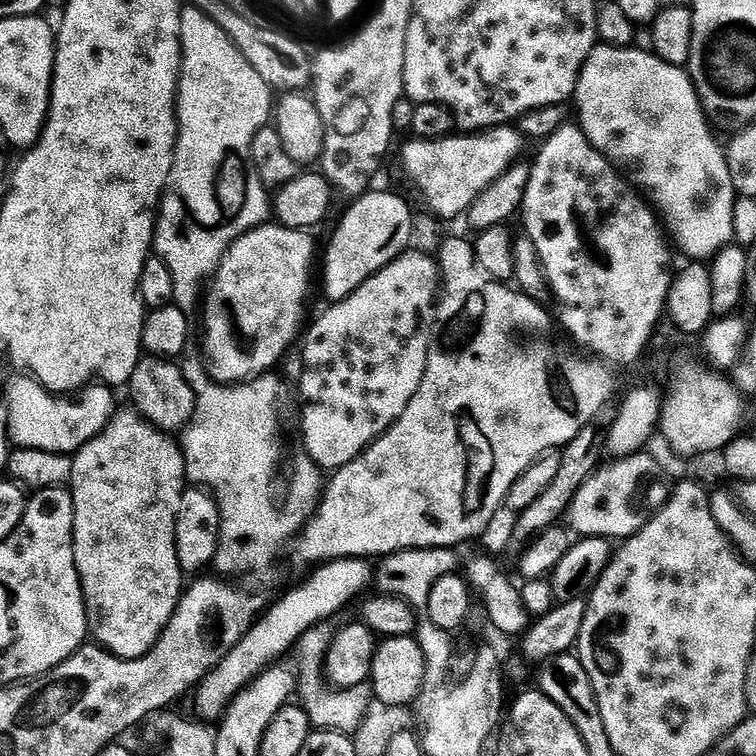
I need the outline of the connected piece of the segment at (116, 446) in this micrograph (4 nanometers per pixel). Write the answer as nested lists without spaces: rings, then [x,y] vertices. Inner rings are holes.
[[[135,410],[118,412],[105,423],[97,436],[87,441],[89,444],[80,453],[75,453],[72,461],[70,491],[74,502],[74,558],[80,575],[80,585],[84,591],[84,604],[88,608],[90,632],[94,640],[96,636],[95,643],[111,652],[112,655],[120,657],[121,660],[140,660],[155,646],[156,640],[163,634],[168,619],[176,611],[177,603],[182,595],[182,587],[180,588],[182,573],[176,554],[176,511],[178,506],[182,506],[182,498],[186,491],[184,450],[177,441],[176,444],[172,441],[175,439],[169,433],[151,424],[139,412]]]

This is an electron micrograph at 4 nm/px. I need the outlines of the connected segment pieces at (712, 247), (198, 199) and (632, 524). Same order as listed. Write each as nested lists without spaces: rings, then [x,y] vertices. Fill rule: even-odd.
[[[597,46],[580,69],[574,104],[580,107],[578,124],[592,147],[612,161],[617,169],[627,173],[631,183],[650,201],[667,233],[672,234],[671,239],[676,240],[687,259],[698,262],[711,259],[733,243],[733,214],[738,197],[731,181],[728,158],[722,144],[708,129],[709,117],[684,68],[670,66],[652,52],[641,52],[635,46]]]
[[[188,6],[180,14],[180,86],[176,93],[176,123],[178,135],[176,137],[176,158],[172,161],[172,173],[168,176],[168,183],[164,186],[164,195],[158,201],[158,211],[154,216],[154,252],[161,260],[166,262],[170,274],[174,278],[174,301],[180,306],[189,306],[200,296],[200,283],[211,277],[220,267],[220,261],[228,253],[232,244],[240,237],[252,231],[253,228],[261,227],[270,216],[270,192],[264,183],[258,178],[258,174],[252,169],[252,155],[250,146],[254,142],[254,134],[269,123],[274,112],[273,89],[266,80],[262,79],[254,66],[247,61],[240,49],[228,36],[227,31],[217,21],[211,20],[206,13],[195,6]]]
[[[647,451],[627,456],[625,460],[613,459],[606,468],[599,467],[578,490],[567,519],[577,537],[600,536],[620,542],[641,532],[662,510],[670,495],[670,483],[664,477],[664,468],[648,456]]]

